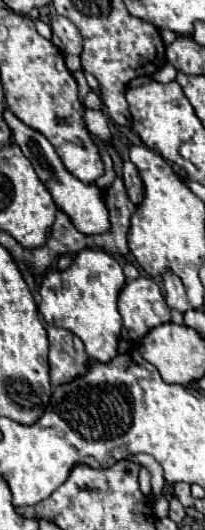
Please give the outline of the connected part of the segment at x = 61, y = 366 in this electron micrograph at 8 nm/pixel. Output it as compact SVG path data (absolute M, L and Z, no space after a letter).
M48 327L48 341L50 341L50 381L52 385L66 383L74 379L76 375L86 373L86 363L88 355L84 351L82 341L66 331L66 329L56 329Z

